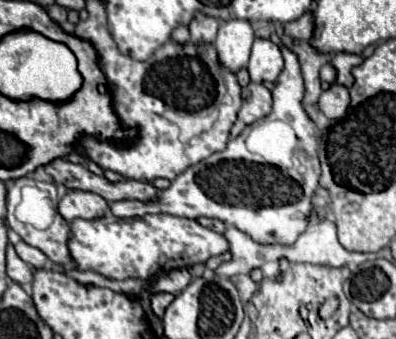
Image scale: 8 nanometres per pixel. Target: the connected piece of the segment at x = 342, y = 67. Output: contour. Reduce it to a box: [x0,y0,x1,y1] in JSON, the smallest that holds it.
[331,53,363,87]

